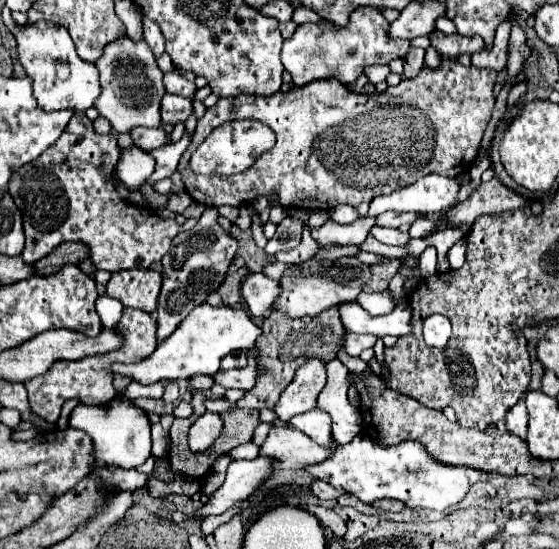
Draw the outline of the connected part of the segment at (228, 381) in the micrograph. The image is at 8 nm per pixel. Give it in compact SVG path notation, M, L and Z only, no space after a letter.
M249 357L249 365L243 369L231 369L231 371L219 371L213 375L215 383L223 385L225 389L241 389L241 391L249 391L255 387L255 379L257 379L257 371L255 371L255 361L253 357Z

